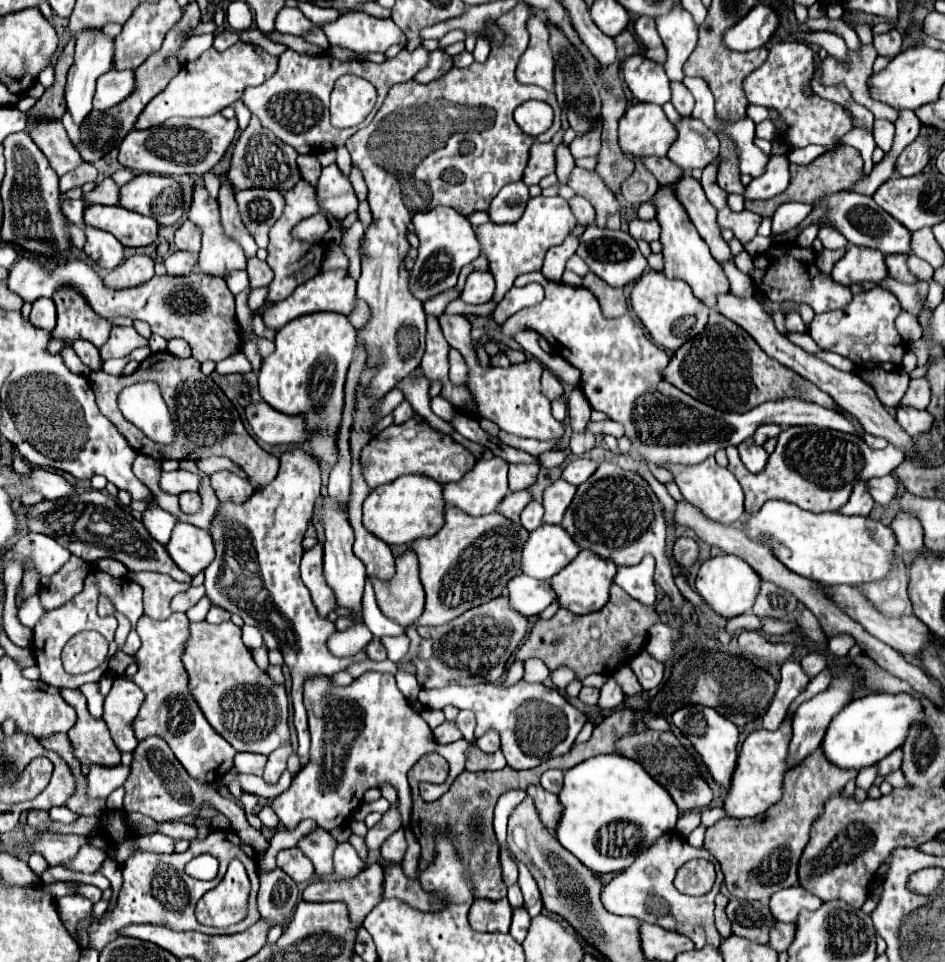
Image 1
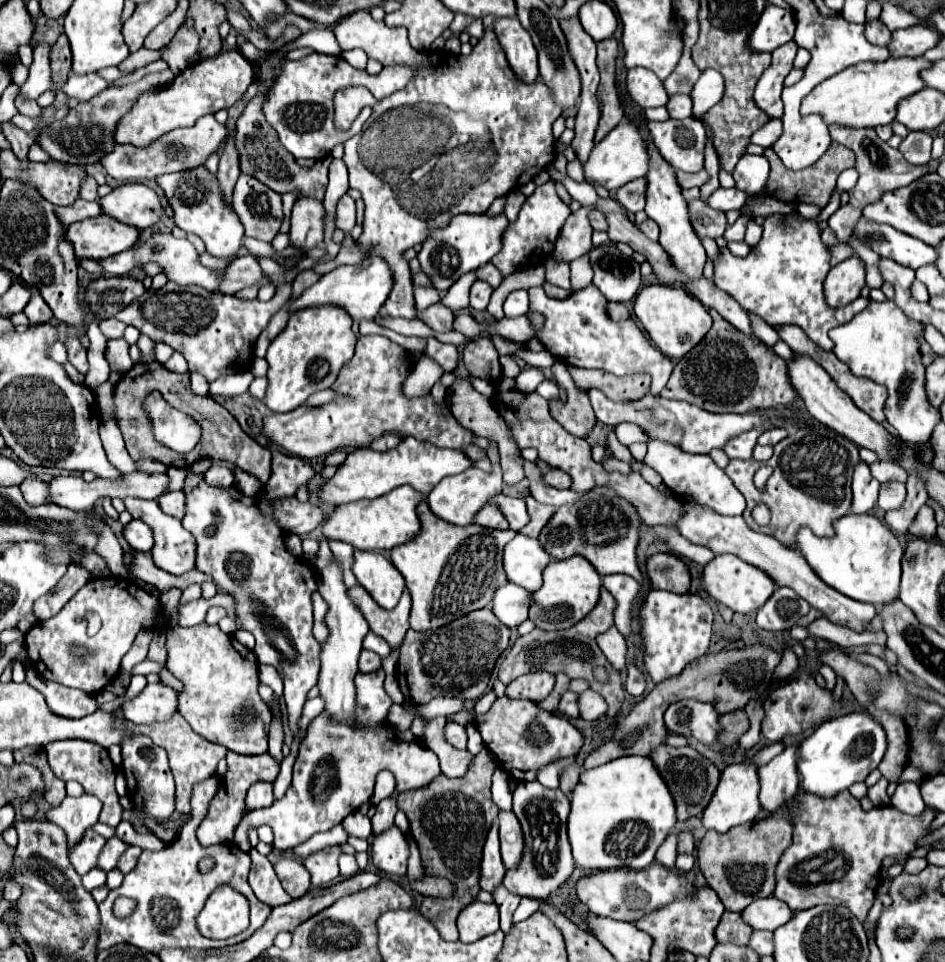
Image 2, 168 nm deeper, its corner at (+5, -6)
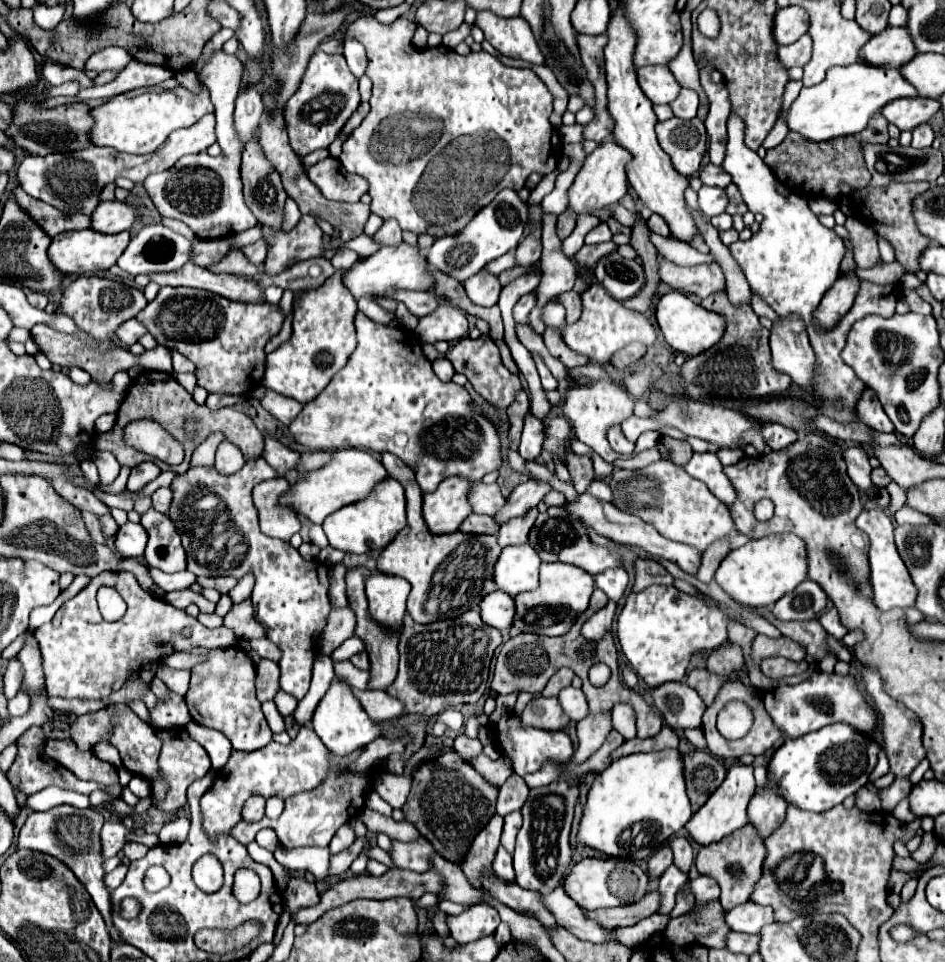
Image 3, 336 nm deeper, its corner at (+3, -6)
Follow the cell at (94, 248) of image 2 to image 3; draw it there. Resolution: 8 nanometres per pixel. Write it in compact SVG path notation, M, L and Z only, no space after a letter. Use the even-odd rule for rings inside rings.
M91 229L83 231L71 231L71 233L59 233L57 237L51 239L51 245L47 249L47 255L51 257L51 263L59 273L63 275L83 275L83 273L99 273L107 271L117 263L121 253L125 251L129 243L129 233L117 233L117 235L103 235Z

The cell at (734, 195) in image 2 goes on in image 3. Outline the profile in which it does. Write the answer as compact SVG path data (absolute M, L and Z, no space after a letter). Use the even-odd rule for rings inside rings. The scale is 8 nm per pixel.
M703 185L699 191L699 211L705 213L707 217L715 217L715 215L721 215L725 211L725 205L727 205L727 195L723 189L719 187L707 187Z

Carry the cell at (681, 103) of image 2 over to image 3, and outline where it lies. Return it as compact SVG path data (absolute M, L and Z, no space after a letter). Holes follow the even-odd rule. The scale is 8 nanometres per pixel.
M681 89L681 95L669 103L675 117L681 117L681 119L693 119L697 115L697 109L699 109L699 97L695 91L691 89Z

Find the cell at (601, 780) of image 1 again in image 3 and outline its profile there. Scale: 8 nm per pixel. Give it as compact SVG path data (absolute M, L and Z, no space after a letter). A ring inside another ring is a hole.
M679 749L635 753L613 761L599 773L589 789L587 805L579 821L577 841L609 857L643 861L691 819L691 803L683 777L683 755Z

